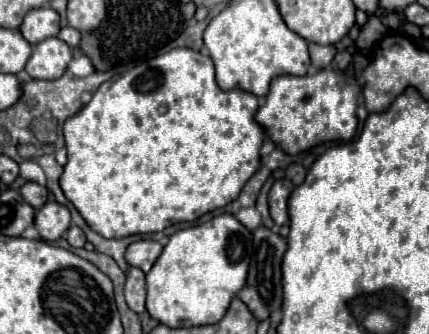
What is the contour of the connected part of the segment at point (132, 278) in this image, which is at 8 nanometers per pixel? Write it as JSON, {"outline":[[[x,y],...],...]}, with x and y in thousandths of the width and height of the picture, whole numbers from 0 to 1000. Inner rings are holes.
{"outline":[[[308,799],[308,811],[298,817],[294,853],[289,853],[289,883],[294,883],[294,907],[308,931],[317,937],[336,937],[336,895],[340,895],[340,847],[336,847],[336,811]]]}

